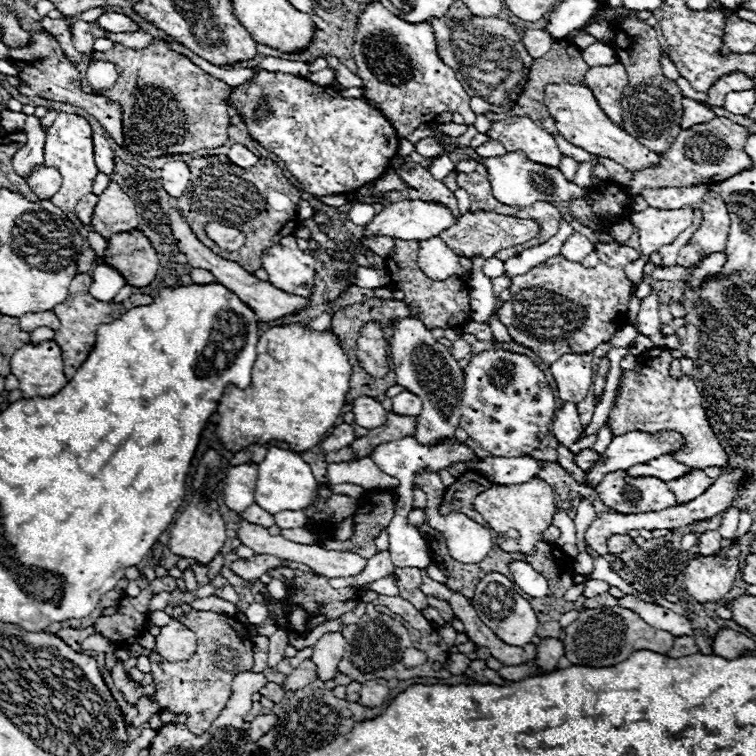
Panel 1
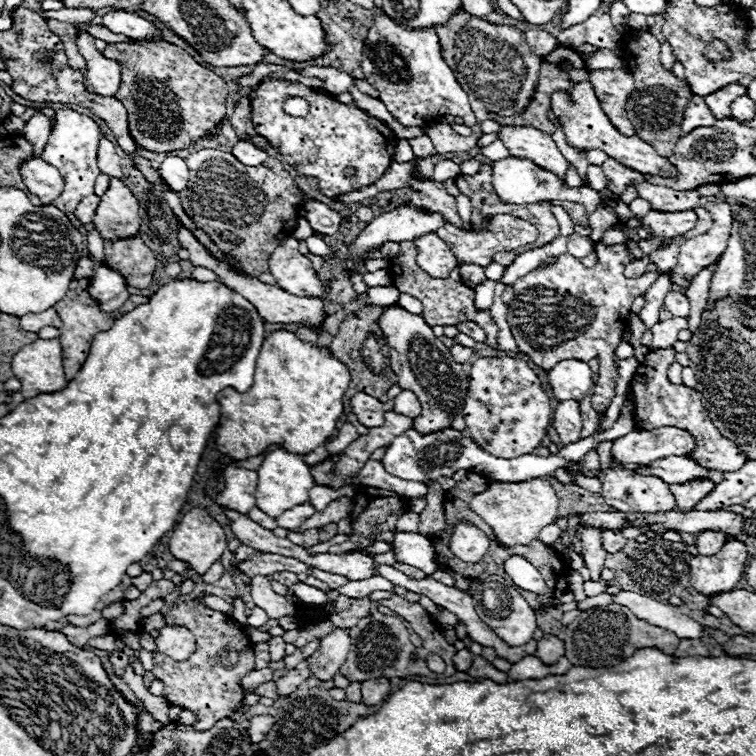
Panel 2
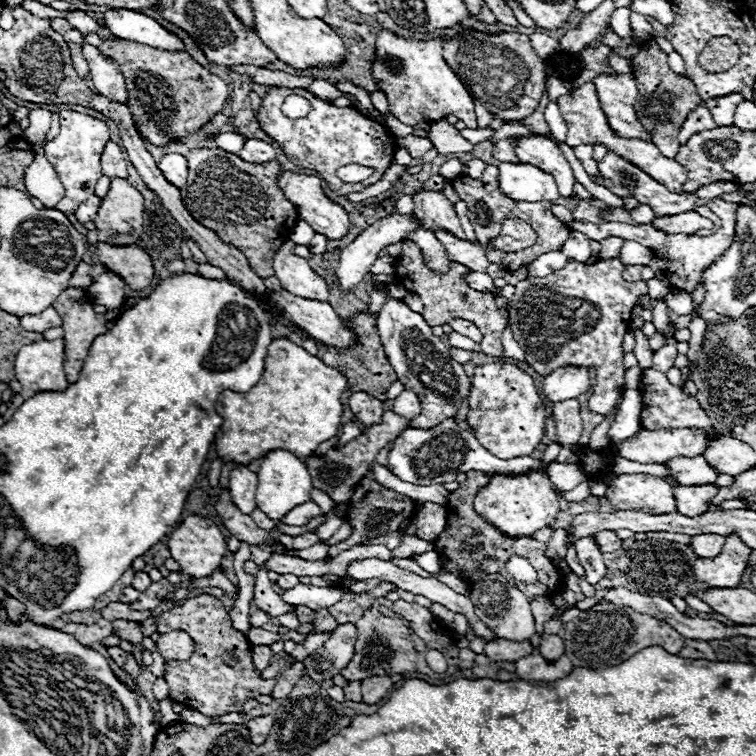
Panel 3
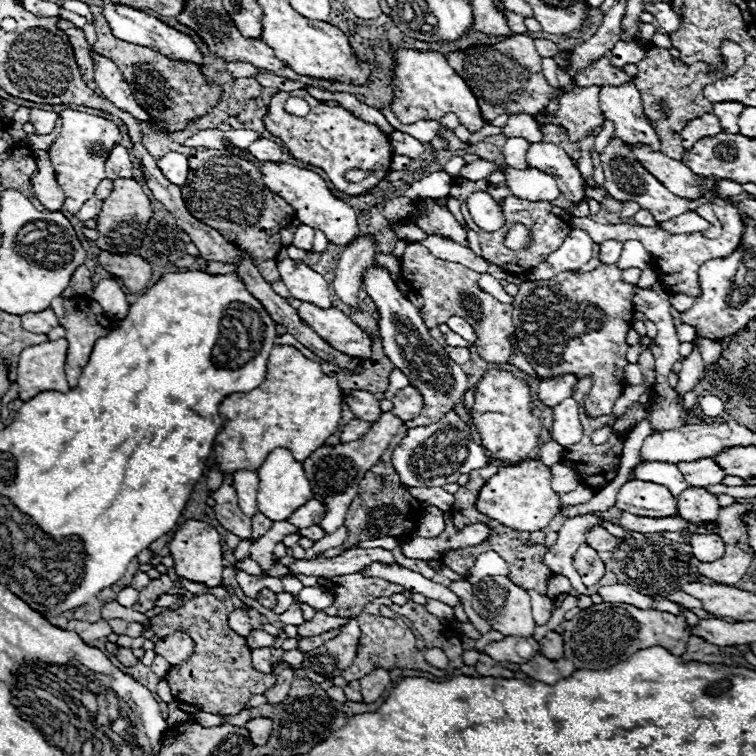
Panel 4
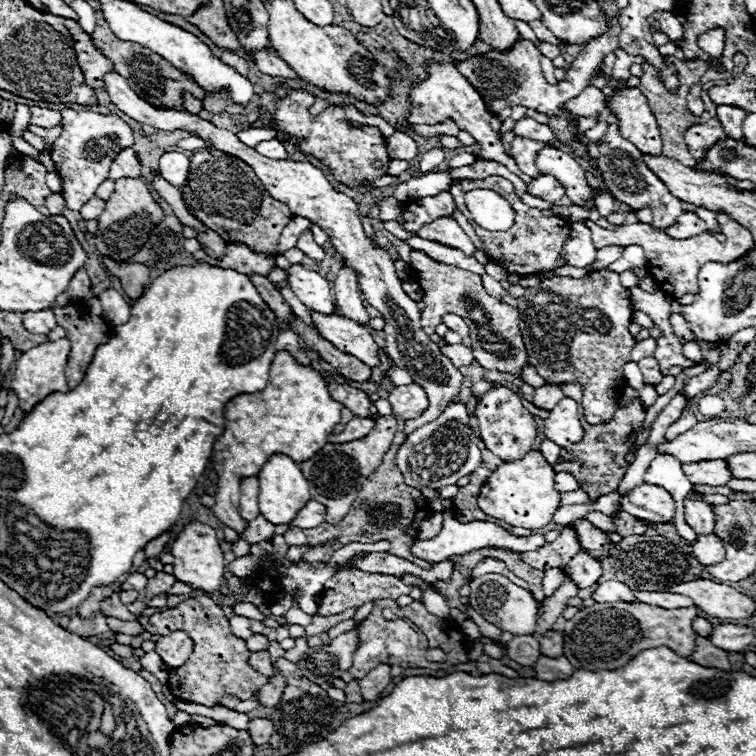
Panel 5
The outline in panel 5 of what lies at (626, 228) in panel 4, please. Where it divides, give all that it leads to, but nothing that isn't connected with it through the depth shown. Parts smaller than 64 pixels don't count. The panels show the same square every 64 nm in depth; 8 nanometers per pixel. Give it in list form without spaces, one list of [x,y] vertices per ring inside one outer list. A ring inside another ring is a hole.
[[[718,214],[718,230],[722,234],[722,238],[718,240],[714,234],[704,232],[694,236],[694,238],[686,238],[686,240],[676,240],[670,238],[664,232],[654,230],[650,224],[644,222],[636,222],[630,226],[616,226],[616,228],[600,228],[594,222],[586,222],[592,230],[592,238],[596,248],[606,248],[606,246],[620,246],[620,248],[628,248],[632,244],[642,246],[644,256],[648,260],[648,272],[656,284],[658,290],[668,292],[672,298],[682,298],[684,294],[696,294],[698,292],[698,272],[704,264],[708,262],[734,262],[742,256],[746,256],[750,250],[754,250],[754,240],[750,236],[750,232],[738,224],[734,224],[730,220],[730,216],[726,214]]]

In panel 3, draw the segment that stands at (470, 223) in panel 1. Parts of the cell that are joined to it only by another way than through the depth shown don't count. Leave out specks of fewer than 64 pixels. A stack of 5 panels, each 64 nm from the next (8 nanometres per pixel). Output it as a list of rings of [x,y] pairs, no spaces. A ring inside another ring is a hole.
[[[508,218],[502,224],[502,232],[494,240],[494,246],[506,252],[516,252],[532,246],[534,242],[536,242],[536,234],[528,222],[520,218]],[[438,230],[436,232],[436,238],[444,246],[448,260],[454,260],[458,264],[464,264],[466,268],[470,268],[474,272],[480,272],[480,270],[486,270],[488,268],[490,262],[486,260],[484,250],[480,248],[480,244],[472,244],[468,240],[458,240],[454,234],[444,232],[444,230]]]

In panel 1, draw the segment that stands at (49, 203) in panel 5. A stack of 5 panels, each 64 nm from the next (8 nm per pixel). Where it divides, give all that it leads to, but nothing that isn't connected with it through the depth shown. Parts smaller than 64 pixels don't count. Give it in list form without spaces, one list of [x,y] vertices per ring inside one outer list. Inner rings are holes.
[[[38,166],[26,176],[26,182],[40,200],[50,200],[62,186],[62,176],[50,166]]]

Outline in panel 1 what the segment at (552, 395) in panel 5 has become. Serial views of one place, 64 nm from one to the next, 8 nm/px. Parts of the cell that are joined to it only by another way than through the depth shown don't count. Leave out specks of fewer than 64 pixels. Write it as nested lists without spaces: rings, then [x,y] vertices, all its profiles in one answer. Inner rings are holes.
[[[566,354],[550,366],[558,398],[564,402],[580,402],[592,386],[592,354]]]

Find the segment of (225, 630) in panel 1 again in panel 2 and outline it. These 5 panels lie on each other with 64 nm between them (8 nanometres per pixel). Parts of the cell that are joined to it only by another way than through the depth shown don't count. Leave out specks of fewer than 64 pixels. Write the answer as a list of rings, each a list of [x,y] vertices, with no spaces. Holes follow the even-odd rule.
[[[182,602],[176,604],[166,616],[166,624],[176,624],[188,628],[196,636],[196,652],[192,658],[185,662],[172,660],[170,657],[155,653],[154,676],[164,682],[164,698],[172,706],[180,706],[186,710],[192,710],[200,724],[194,726],[196,730],[208,730],[218,722],[218,718],[228,716],[232,710],[236,710],[244,698],[244,692],[240,688],[240,680],[254,670],[254,654],[252,654],[252,642],[246,638],[246,634],[236,626],[236,622],[226,616],[224,612],[212,610],[204,606],[202,602]]]

